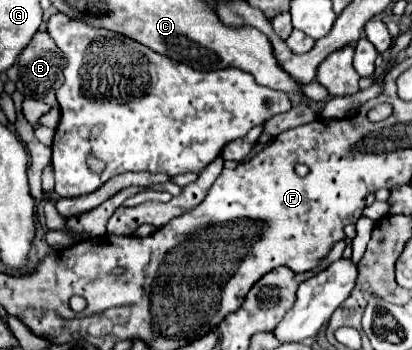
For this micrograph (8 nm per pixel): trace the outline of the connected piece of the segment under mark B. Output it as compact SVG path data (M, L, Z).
M40 30L34 34L34 40L22 50L20 62L20 76L16 82L16 90L22 92L26 98L34 96L34 100L42 100L56 106L56 84L62 84L62 70L64 58L50 36Z

